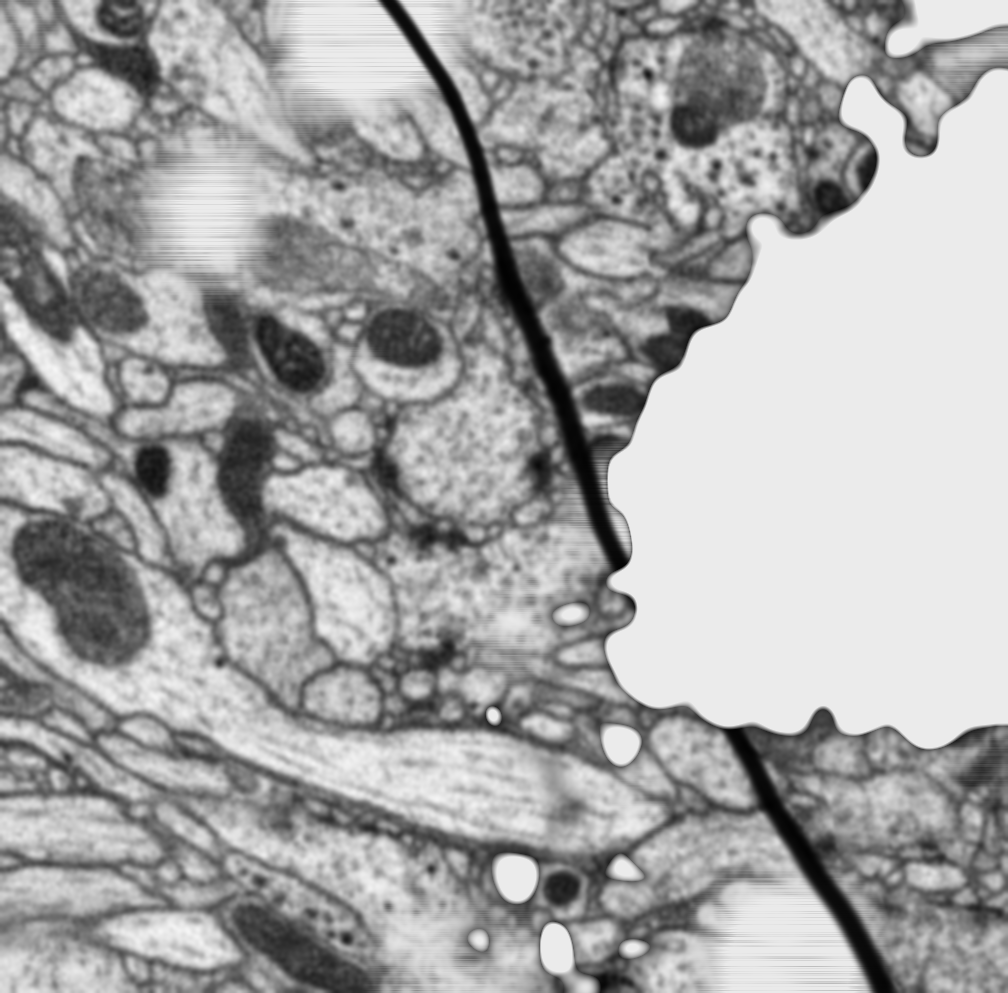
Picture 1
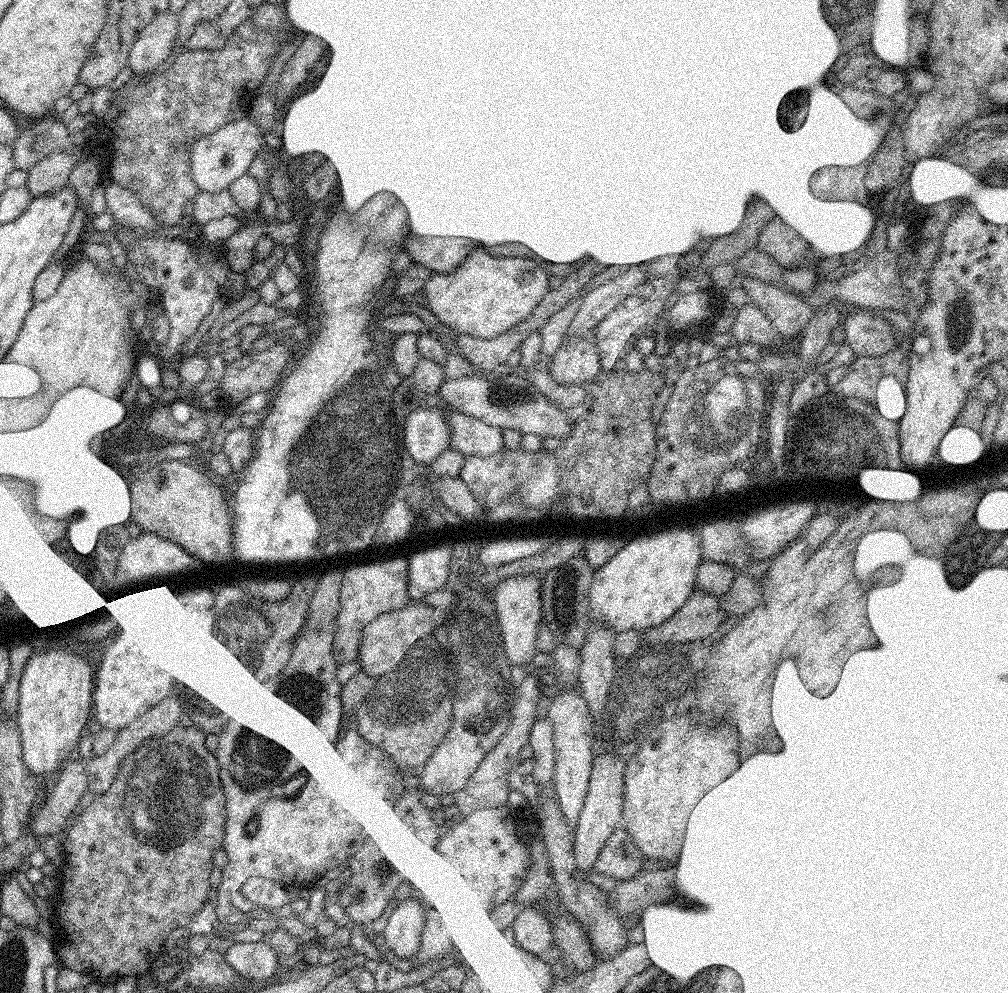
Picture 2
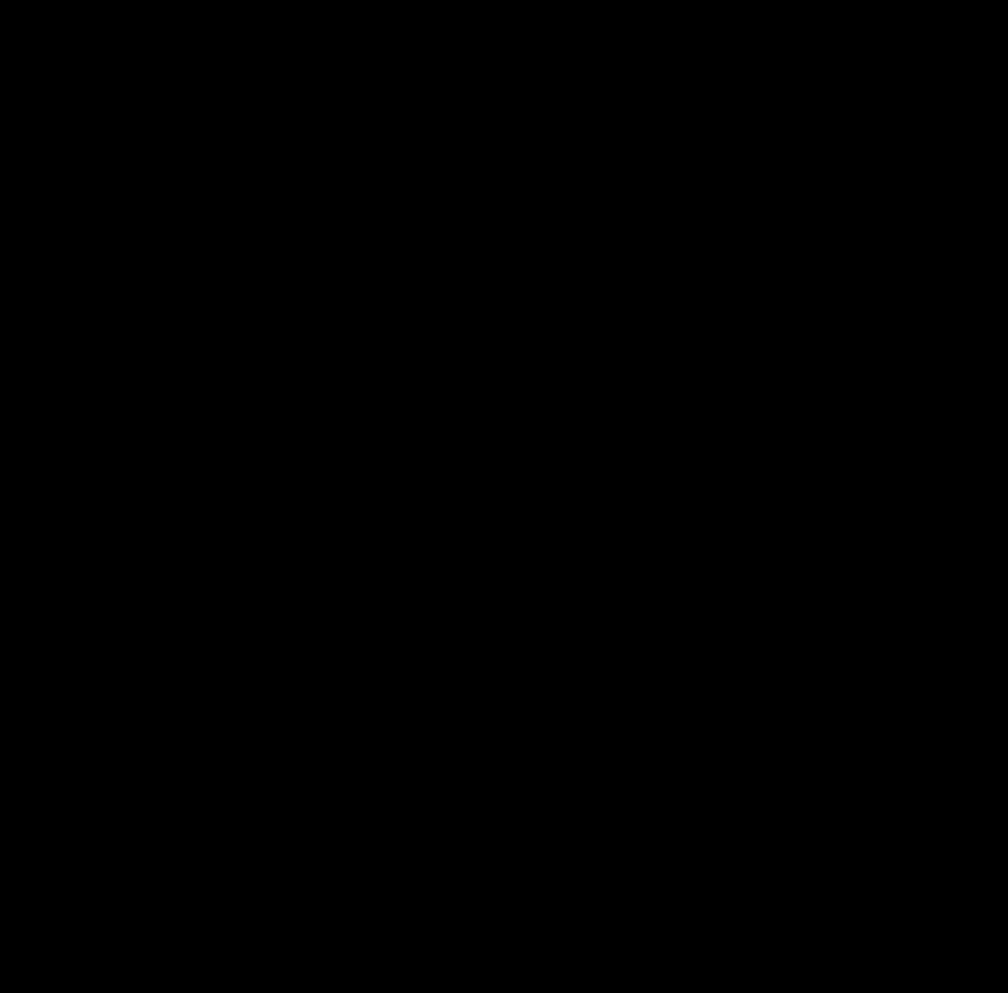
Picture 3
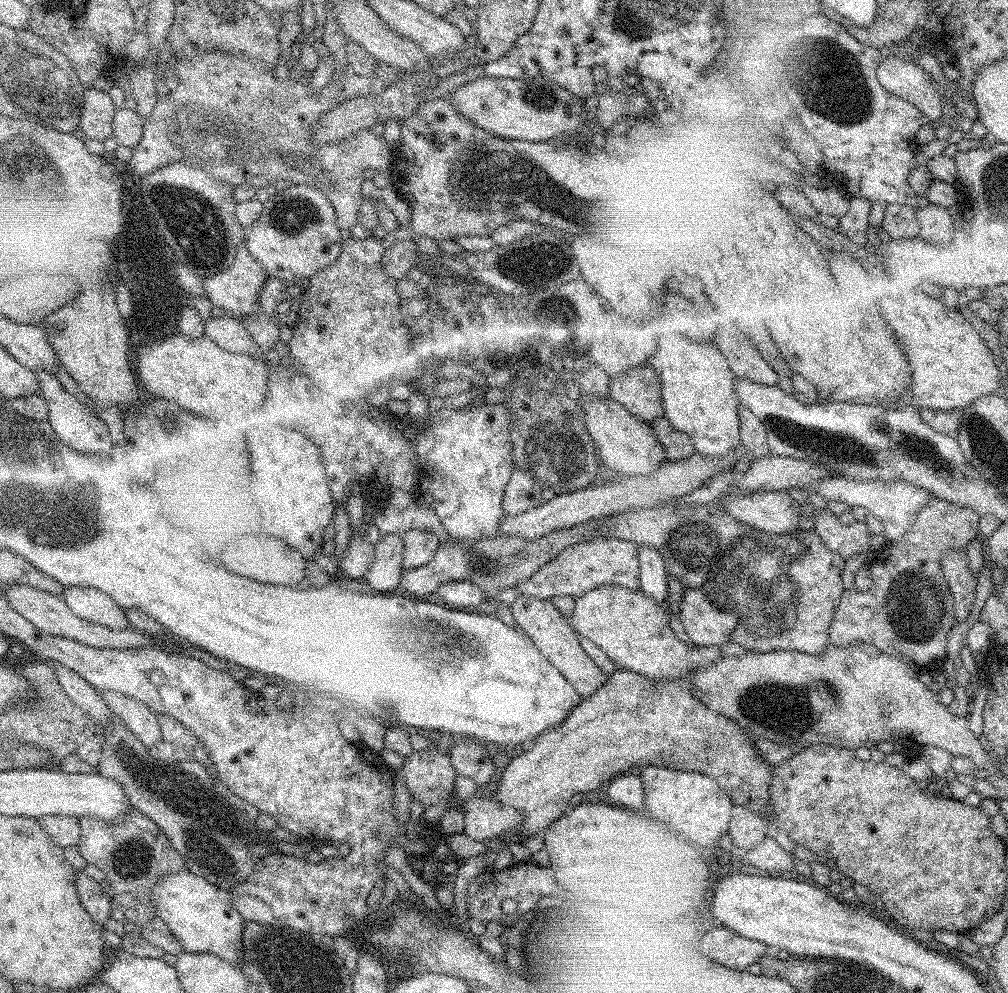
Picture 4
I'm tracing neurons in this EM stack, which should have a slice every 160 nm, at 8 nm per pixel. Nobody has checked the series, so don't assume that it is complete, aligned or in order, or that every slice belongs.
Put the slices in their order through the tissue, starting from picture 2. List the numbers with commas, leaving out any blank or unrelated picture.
2, 4, 1

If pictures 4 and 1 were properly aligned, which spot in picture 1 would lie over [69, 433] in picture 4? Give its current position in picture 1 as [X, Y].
[157, 562]

